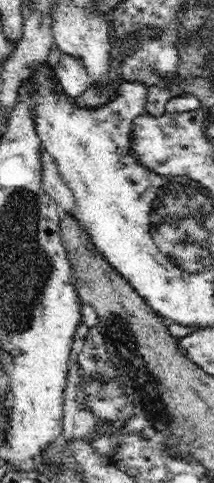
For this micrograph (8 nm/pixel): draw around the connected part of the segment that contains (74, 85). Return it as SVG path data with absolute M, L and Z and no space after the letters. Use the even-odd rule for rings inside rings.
M62 54L53 69L67 97L77 98L88 89L90 81L86 68L75 57Z

